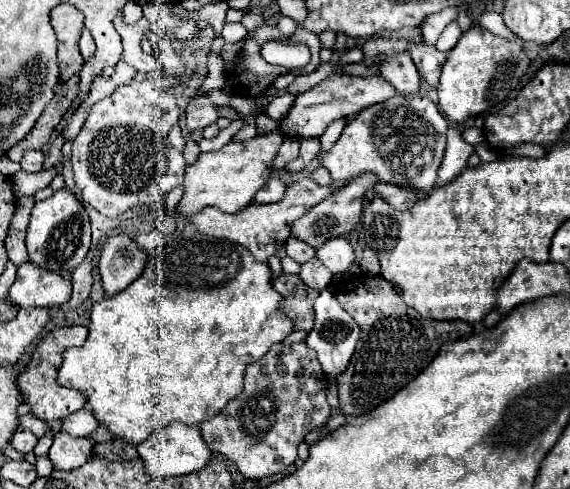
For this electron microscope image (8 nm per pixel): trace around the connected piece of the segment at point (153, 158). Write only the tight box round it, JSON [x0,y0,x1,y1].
[71,78,187,218]

